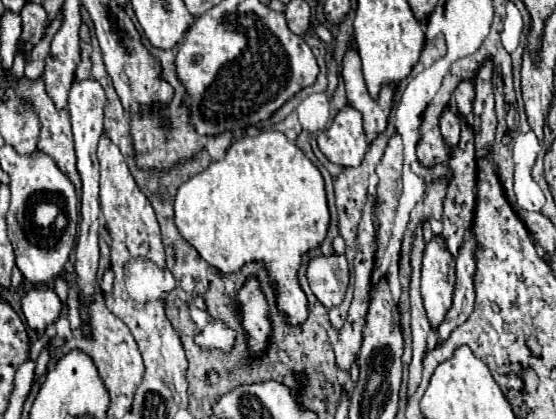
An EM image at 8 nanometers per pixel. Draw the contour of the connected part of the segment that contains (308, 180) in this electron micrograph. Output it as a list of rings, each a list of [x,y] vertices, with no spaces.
[[[261,132],[259,136],[245,136],[237,142],[231,144],[231,148],[227,150],[227,156],[221,160],[221,162],[211,162],[207,170],[203,170],[201,174],[193,176],[191,180],[187,180],[179,192],[177,192],[177,200],[175,200],[175,214],[177,214],[177,230],[181,232],[181,236],[199,252],[199,256],[213,268],[217,268],[219,272],[223,274],[235,274],[239,272],[245,264],[251,264],[251,262],[263,262],[265,264],[265,270],[269,274],[269,282],[275,290],[275,296],[277,296],[277,308],[279,312],[285,316],[285,322],[287,324],[301,324],[301,320],[305,320],[305,316],[309,314],[309,308],[307,308],[307,296],[305,292],[301,290],[301,284],[299,284],[299,266],[301,266],[301,258],[303,254],[307,254],[309,250],[315,250],[321,246],[321,242],[325,240],[327,236],[327,230],[329,230],[329,208],[327,208],[327,196],[325,196],[325,184],[323,184],[323,176],[321,172],[317,170],[317,166],[295,146],[295,142],[287,140],[281,132]]]

